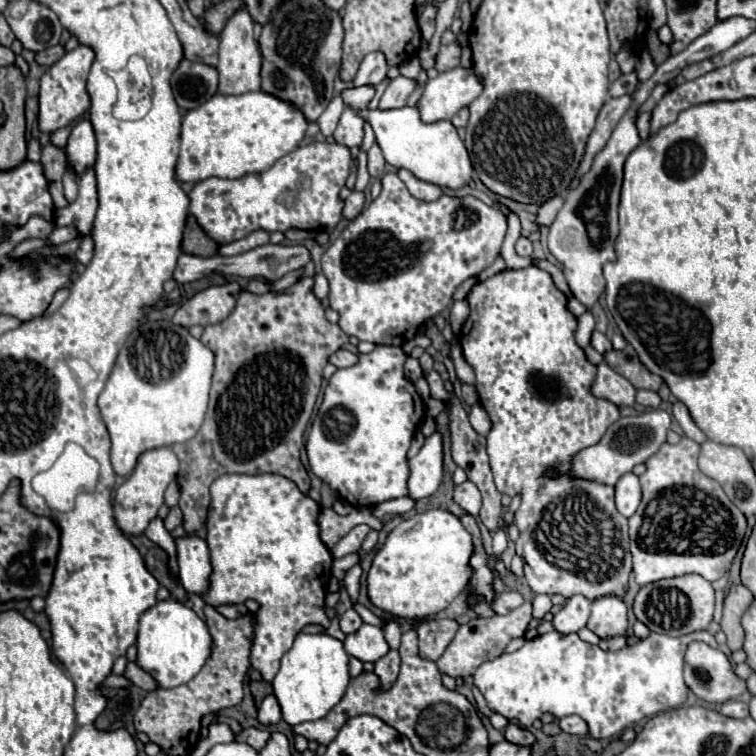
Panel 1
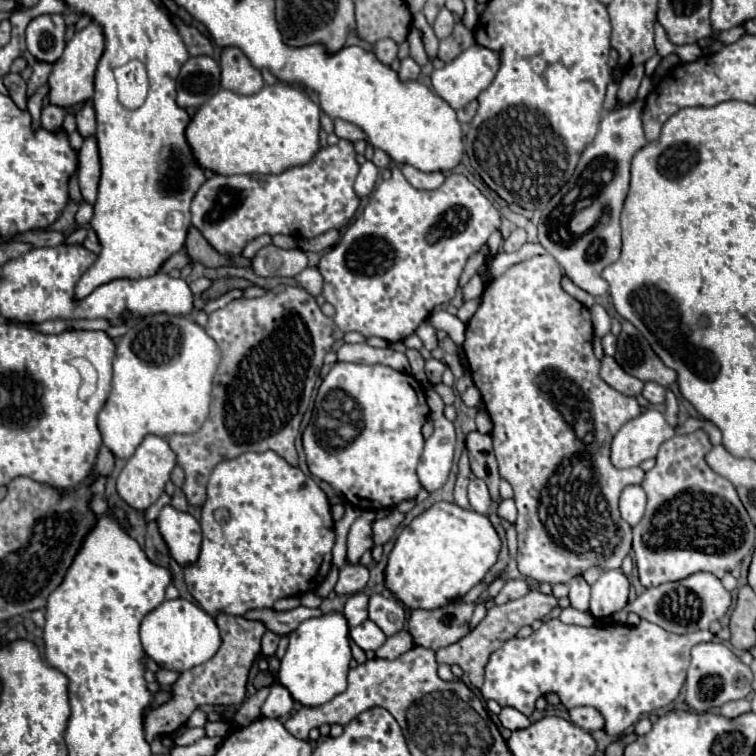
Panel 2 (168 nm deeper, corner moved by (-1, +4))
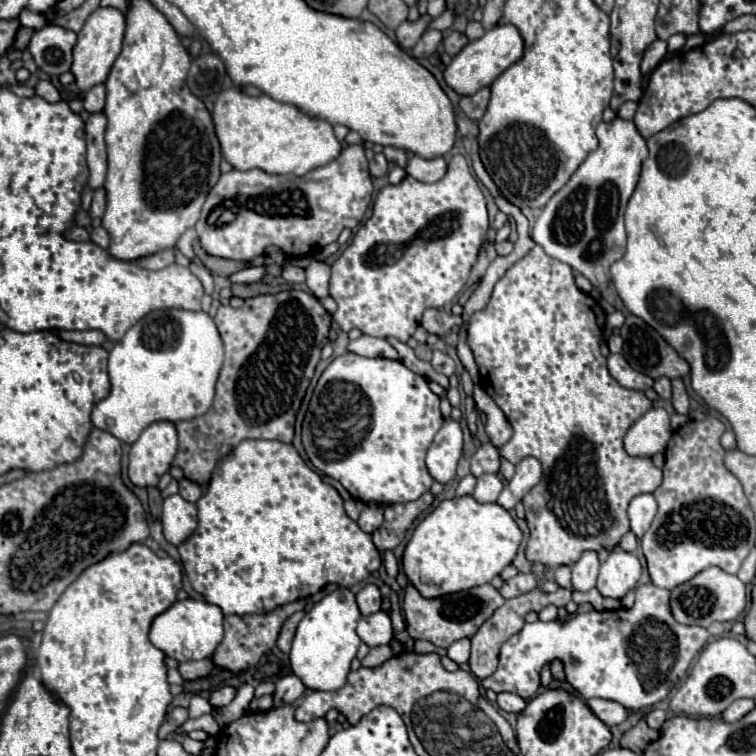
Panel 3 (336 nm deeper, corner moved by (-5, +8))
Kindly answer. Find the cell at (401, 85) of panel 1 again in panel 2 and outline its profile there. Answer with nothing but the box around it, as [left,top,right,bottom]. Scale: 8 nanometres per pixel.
[398,57,420,81]

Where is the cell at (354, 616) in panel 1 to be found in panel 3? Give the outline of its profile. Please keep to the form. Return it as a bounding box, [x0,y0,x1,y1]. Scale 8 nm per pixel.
[356,585,382,615]

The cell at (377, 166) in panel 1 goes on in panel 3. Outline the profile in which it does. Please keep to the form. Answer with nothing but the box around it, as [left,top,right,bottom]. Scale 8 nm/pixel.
[384,147,408,169]

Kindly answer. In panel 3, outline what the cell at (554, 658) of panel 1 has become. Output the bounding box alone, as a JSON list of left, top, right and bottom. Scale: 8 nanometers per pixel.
[482,583,710,711]

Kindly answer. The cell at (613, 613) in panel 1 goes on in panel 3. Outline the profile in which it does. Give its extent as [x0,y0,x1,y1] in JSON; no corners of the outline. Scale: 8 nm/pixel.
[598,549,642,599]

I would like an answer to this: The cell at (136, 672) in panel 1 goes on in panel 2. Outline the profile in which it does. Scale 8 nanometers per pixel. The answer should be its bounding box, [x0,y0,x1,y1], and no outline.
[156,669,178,687]

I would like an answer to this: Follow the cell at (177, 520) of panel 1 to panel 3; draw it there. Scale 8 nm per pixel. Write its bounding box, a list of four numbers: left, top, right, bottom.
[180,479,202,503]

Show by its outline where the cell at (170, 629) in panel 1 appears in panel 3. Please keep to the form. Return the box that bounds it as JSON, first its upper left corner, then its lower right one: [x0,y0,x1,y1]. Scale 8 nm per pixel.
[150,599,222,661]

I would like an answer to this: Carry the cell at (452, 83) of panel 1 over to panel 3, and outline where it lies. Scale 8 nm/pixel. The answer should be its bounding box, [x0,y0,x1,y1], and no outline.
[444,23,524,95]

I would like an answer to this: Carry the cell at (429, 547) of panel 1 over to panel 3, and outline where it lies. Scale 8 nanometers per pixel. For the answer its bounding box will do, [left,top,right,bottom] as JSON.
[404,495,522,597]

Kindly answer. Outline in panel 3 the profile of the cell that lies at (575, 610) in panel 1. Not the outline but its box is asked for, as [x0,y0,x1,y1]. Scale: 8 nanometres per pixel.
[572,551,598,591]

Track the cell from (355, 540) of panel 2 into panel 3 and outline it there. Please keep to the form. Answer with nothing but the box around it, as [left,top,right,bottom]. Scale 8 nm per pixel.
[358,503,382,533]

